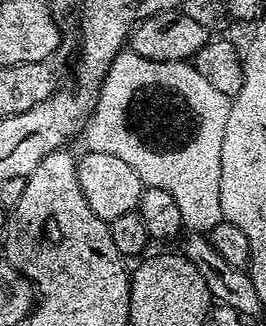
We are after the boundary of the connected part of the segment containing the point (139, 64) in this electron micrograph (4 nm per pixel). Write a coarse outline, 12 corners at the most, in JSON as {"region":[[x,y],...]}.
{"region":[[115,56],[84,131],[164,188],[223,221],[231,98],[189,61]]}

